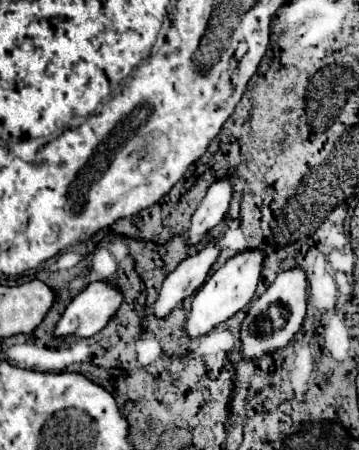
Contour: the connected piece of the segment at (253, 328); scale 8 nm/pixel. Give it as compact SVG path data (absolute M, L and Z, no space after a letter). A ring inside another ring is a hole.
M302 267L288 269L276 277L276 281L266 289L264 295L260 295L254 305L248 311L248 317L242 325L242 353L250 359L260 357L266 351L276 351L284 347L294 333L300 329L308 305L308 277ZM276 307L282 307L282 315L276 315Z

